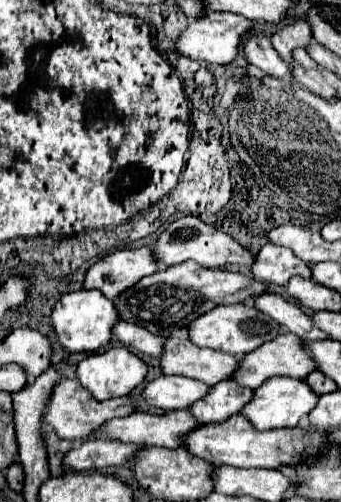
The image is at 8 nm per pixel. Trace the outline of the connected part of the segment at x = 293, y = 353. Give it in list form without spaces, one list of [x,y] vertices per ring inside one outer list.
[[[284,334],[284,336],[278,336],[276,340],[270,340],[270,342],[262,344],[260,348],[252,350],[250,354],[246,354],[240,360],[240,366],[230,376],[230,380],[236,380],[238,384],[254,390],[254,388],[258,388],[268,378],[274,378],[274,376],[306,378],[312,370],[314,370],[314,362],[310,360],[310,356],[306,356],[306,352],[302,352],[302,340],[298,336]]]

